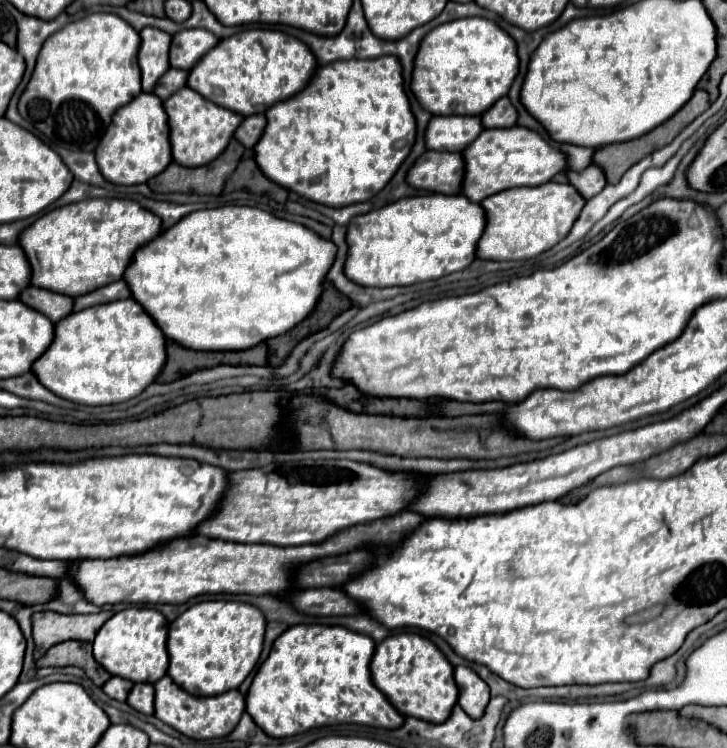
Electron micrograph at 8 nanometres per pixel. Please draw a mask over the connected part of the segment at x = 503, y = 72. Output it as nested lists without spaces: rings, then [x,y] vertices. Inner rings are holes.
[[[477,16],[461,18],[441,24],[431,34],[425,36],[415,56],[411,90],[415,92],[419,104],[435,116],[449,116],[449,114],[481,116],[485,110],[489,110],[489,106],[493,106],[493,102],[497,102],[497,98],[503,98],[509,92],[517,74],[519,74],[517,42],[489,18],[477,18]]]

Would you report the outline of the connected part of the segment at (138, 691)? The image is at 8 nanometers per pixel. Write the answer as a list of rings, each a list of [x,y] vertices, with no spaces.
[[[135,684],[127,704],[143,714],[153,714],[153,684]]]

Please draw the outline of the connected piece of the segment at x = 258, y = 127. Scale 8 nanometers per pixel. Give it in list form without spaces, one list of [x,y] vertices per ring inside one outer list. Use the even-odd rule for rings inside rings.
[[[265,114],[247,116],[247,118],[241,122],[241,126],[237,128],[235,138],[237,138],[241,144],[245,144],[245,148],[253,148],[253,146],[261,140],[261,136],[263,136],[263,132],[265,132],[265,126],[267,126]]]

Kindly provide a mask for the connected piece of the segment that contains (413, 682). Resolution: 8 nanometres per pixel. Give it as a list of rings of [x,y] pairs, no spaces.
[[[393,634],[387,636],[373,654],[371,660],[373,684],[387,696],[387,700],[403,716],[417,716],[419,720],[441,724],[449,718],[457,704],[457,684],[453,680],[453,666],[441,654],[441,650],[419,634]]]

